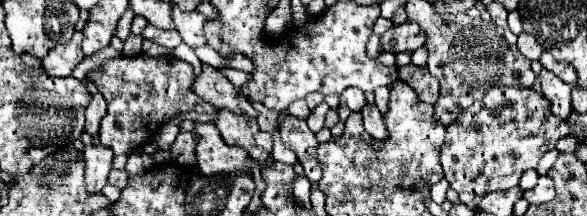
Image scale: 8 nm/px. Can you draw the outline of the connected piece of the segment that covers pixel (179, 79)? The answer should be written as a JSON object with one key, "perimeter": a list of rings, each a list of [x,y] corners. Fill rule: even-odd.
{"perimeter":[[[144,53],[136,57],[120,55],[116,59],[106,61],[102,67],[88,73],[98,85],[98,91],[104,95],[108,103],[108,113],[100,125],[100,143],[110,147],[114,155],[139,151],[139,146],[150,143],[148,137],[154,137],[164,124],[178,113],[196,111],[206,113],[210,109],[208,103],[200,101],[190,89],[194,81],[194,69],[190,63],[166,55],[166,57],[148,57]]]}

